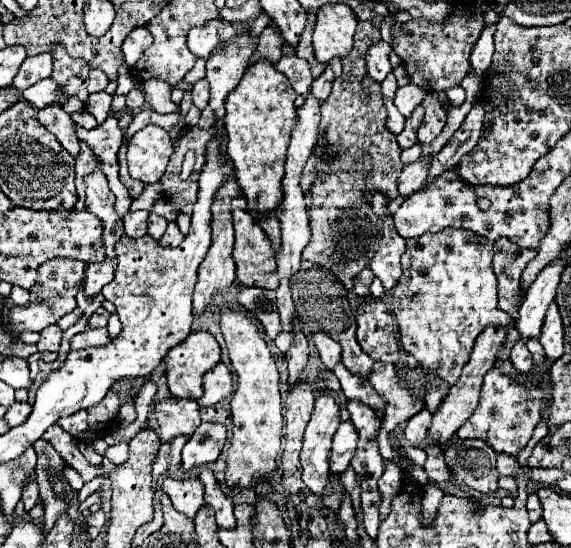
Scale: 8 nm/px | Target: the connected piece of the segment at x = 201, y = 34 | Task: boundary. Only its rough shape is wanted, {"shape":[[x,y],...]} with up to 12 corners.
{"shape":[[223,19],[189,31],[191,53],[207,59],[237,29]]}

